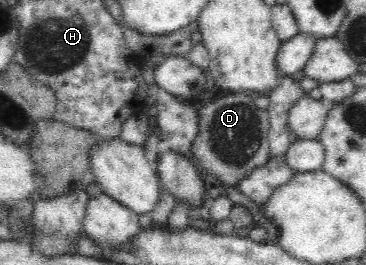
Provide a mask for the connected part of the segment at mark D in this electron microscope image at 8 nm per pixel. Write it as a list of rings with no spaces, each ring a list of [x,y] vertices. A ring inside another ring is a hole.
[[[231,92],[231,95],[219,97],[203,105],[198,111],[198,132],[192,143],[193,157],[197,165],[207,169],[219,181],[233,187],[236,187],[237,182],[247,177],[254,169],[263,165],[270,158],[271,153],[268,140],[270,128],[268,112],[261,110],[251,97],[243,93]]]

